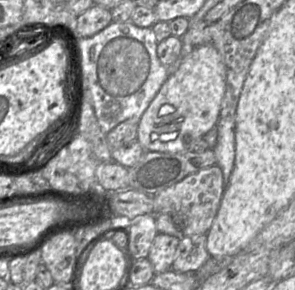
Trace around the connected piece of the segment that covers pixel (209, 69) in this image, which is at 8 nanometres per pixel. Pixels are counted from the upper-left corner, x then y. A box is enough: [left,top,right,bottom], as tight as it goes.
[137,43,226,151]

